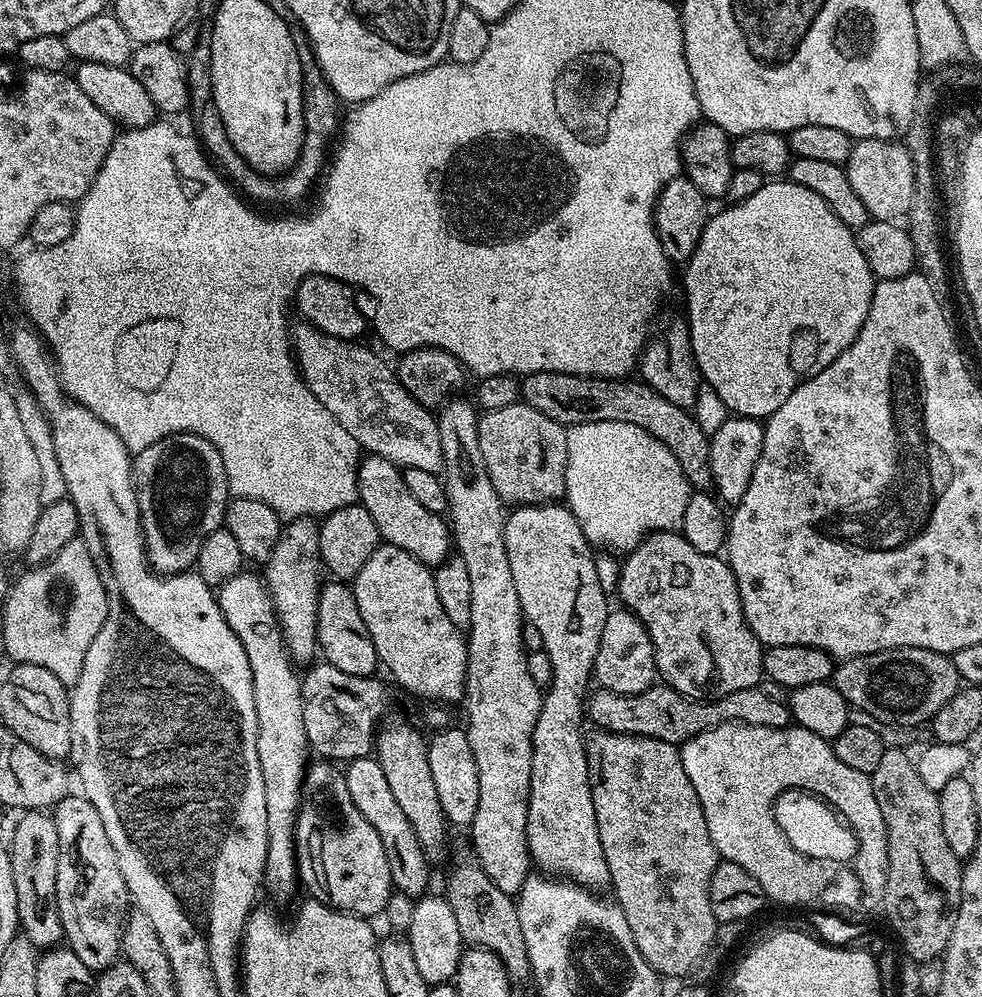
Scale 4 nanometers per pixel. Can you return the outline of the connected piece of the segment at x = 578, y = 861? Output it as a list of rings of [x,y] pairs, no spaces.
[[[563,503],[513,507],[504,517],[504,541],[514,590],[518,590],[520,611],[524,613],[525,621],[533,624],[541,634],[543,652],[549,656],[552,671],[550,687],[543,693],[532,735],[530,798],[526,814],[528,855],[541,873],[570,880],[589,890],[604,890],[611,885],[612,879],[610,866],[606,866],[606,854],[602,854],[602,838],[598,834],[592,787],[588,781],[588,755],[584,753],[585,733],[580,732],[580,719],[583,721],[586,716],[584,687],[594,676],[598,646],[602,642],[602,626],[606,626],[610,611],[610,596],[598,582],[593,545],[589,544],[586,534],[582,534],[578,518],[574,518],[572,511]]]

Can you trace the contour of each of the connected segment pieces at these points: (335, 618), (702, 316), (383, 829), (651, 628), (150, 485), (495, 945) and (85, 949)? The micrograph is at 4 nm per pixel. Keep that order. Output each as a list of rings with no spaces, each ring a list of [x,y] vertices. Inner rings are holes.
[[[335,578],[320,586],[316,643],[319,655],[327,664],[345,674],[371,677],[376,672],[375,668],[378,668],[374,642],[370,638],[370,630],[366,630],[366,622],[362,622],[362,613],[358,610],[351,587]]]
[[[787,178],[765,182],[762,190],[758,190],[758,194],[750,194],[750,198],[742,202],[724,206],[717,216],[716,213],[709,215],[708,225],[702,230],[702,238],[698,238],[698,246],[688,263],[683,265],[682,272],[684,304],[688,307],[686,313],[688,336],[692,340],[696,365],[703,383],[713,388],[718,398],[722,398],[729,413],[738,416],[753,418],[772,416],[774,410],[778,410],[778,406],[782,406],[782,402],[786,402],[786,398],[794,394],[794,390],[803,380],[826,370],[826,366],[830,366],[830,362],[834,362],[834,358],[838,358],[838,354],[842,354],[842,350],[846,350],[846,346],[854,342],[858,330],[862,330],[862,322],[866,322],[866,314],[872,305],[874,277],[866,258],[862,258],[862,250],[858,250],[856,232],[848,228],[846,222],[842,222],[842,218],[838,218],[834,210],[830,210],[830,206],[826,206],[826,202],[822,202],[822,198],[814,194],[814,190],[806,190],[806,186],[793,184]]]
[[[371,755],[358,757],[343,769],[343,774],[346,790],[350,790],[350,798],[354,798],[354,806],[358,806],[362,818],[366,818],[366,822],[378,830],[378,838],[382,838],[382,850],[386,850],[386,862],[390,862],[393,889],[401,896],[419,898],[425,895],[429,891],[429,858],[418,842],[418,834],[414,834],[414,826],[410,826],[405,812],[398,806],[390,790],[390,782],[386,782],[386,774],[382,774],[380,763]]]
[[[679,531],[649,532],[640,545],[623,557],[620,581],[616,592],[625,609],[639,618],[656,647],[656,671],[659,679],[686,696],[700,698],[708,684],[708,656],[712,659],[712,672],[721,693],[757,687],[764,667],[764,654],[760,640],[748,629],[744,620],[738,582],[727,563],[719,555],[702,554],[694,550]]]
[[[174,432],[154,442],[154,446],[146,446],[146,450],[135,453],[132,478],[138,498],[144,552],[152,571],[162,576],[176,576],[179,572],[189,571],[195,565],[198,550],[202,550],[202,542],[224,523],[230,493],[222,454],[218,454],[218,450],[198,434]]]
[[[468,858],[449,870],[446,899],[450,902],[450,910],[454,910],[461,940],[493,952],[507,970],[509,981],[532,980],[532,967],[526,938],[522,938],[522,922],[518,922],[516,900],[498,890],[498,886],[490,882],[486,870],[482,870],[475,859]]]
[[[67,794],[62,797],[50,815],[54,826],[58,826],[58,914],[62,918],[62,930],[67,947],[78,954],[82,966],[94,974],[105,972],[109,966],[121,959],[122,934],[124,923],[130,911],[128,887],[122,878],[122,866],[118,866],[118,854],[110,846],[110,837],[106,835],[106,826],[98,818],[98,810],[83,794]]]

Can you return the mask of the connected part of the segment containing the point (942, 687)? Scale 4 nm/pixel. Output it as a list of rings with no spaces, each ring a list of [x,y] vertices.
[[[891,648],[841,660],[833,667],[830,683],[852,708],[870,714],[879,725],[913,730],[932,721],[962,687],[951,655],[921,648]]]

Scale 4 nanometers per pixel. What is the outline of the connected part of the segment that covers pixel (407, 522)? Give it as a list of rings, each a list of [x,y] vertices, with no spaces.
[[[368,454],[361,459],[360,469],[356,473],[358,502],[370,510],[370,518],[374,518],[374,526],[378,526],[383,543],[398,546],[398,550],[406,550],[406,554],[429,566],[439,566],[448,559],[454,548],[449,521],[439,512],[426,510],[426,506],[410,495],[401,469],[386,458]]]

